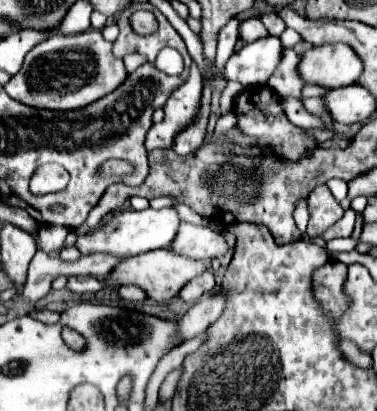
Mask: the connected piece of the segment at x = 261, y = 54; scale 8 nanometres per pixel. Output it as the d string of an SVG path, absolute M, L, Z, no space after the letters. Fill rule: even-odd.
M268 36L246 44L240 52L234 52L226 62L226 78L244 86L266 84L270 72L276 70L282 56L282 42L276 36Z

